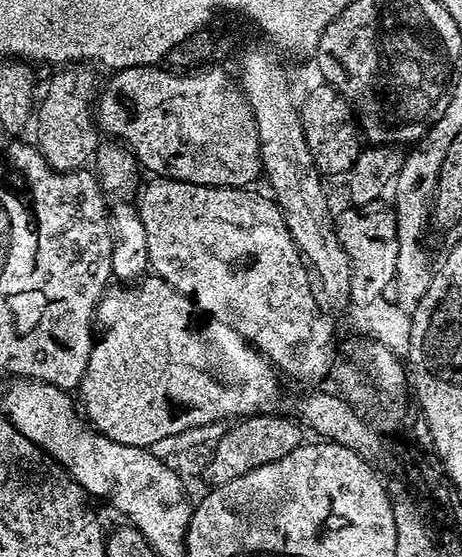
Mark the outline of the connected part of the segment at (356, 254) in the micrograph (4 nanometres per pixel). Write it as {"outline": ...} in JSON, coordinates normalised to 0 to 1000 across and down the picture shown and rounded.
{"outline":[[[816,363],[734,375],[725,390],[727,418],[762,472],[762,497],[753,530],[764,548],[777,549],[807,540],[827,528],[835,513],[857,501],[861,478],[861,413],[857,377],[846,364]]]}

